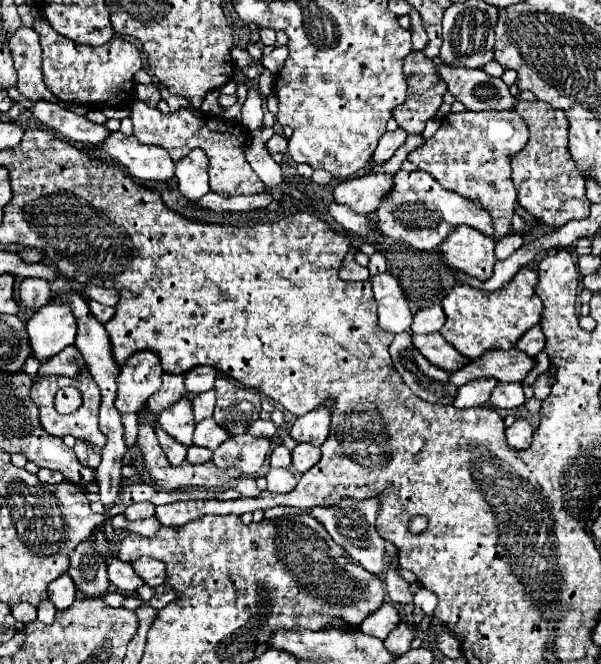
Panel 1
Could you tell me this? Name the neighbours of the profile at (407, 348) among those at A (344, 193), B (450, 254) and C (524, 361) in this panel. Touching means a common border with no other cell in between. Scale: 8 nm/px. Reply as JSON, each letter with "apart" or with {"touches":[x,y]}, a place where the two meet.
{"A":"apart","B":"apart","C":{"touches":[450,381]}}

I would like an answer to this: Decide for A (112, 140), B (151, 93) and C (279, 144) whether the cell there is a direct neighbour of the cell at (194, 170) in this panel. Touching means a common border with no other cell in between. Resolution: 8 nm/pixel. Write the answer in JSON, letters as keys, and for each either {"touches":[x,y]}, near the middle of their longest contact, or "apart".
{"A":{"touches":[173,171]},"B":"apart","C":"apart"}

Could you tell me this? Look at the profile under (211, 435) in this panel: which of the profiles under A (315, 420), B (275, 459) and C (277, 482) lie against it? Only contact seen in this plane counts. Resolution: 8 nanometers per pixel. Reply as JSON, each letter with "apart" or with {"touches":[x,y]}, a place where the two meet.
{"A":"apart","B":"apart","C":"apart"}

